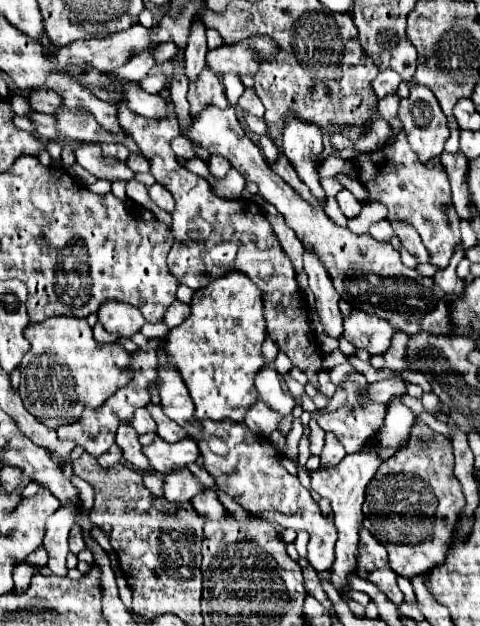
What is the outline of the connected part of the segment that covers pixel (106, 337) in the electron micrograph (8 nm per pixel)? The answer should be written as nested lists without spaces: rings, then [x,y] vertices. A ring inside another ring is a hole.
[[[97,322],[93,330],[93,336],[98,343],[112,343],[119,339],[118,335],[108,333],[100,322]]]

